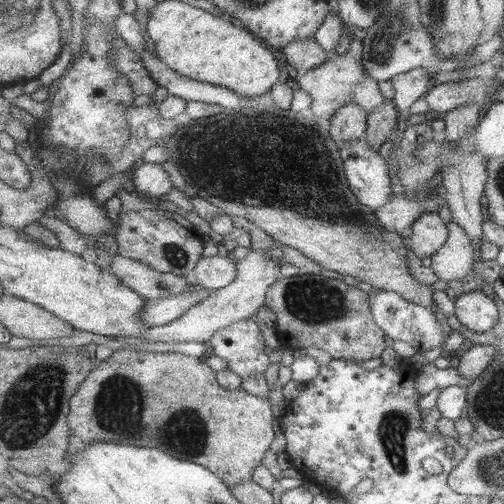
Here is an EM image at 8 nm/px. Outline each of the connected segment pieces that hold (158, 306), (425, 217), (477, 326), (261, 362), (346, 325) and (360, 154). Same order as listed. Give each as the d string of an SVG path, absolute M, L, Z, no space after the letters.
M200 285L192 288L179 296L171 298L148 299L143 305L140 318L146 326L158 327L171 324L179 320L192 306L198 305L204 298L208 298L212 290Z
M425 212L414 223L411 250L419 259L432 257L445 246L450 230L437 212Z
M480 289L457 295L455 314L463 326L475 333L486 333L500 322L498 303Z
M254 319L242 320L214 335L215 354L225 359L230 370L242 379L265 374L271 366L267 347L273 339L266 338Z
M313 273L295 274L275 281L266 296L266 306L276 315L274 337L292 350L323 348L333 359L357 362L385 354L387 335L372 311L373 295L345 284L340 278Z
M366 138L340 148L347 180L355 196L373 211L389 204L393 195L390 165L371 149Z

